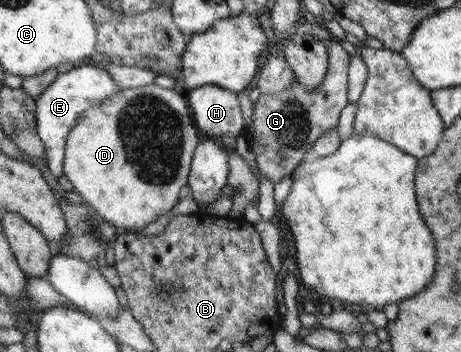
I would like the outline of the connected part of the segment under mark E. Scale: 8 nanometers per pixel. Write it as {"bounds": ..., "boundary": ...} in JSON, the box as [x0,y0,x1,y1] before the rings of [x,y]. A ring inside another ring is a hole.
{"bounds":[35,63,123,178],"boundary":[[[88,63],[79,67],[75,66],[63,74],[58,73],[53,84],[47,86],[41,96],[35,98],[37,101],[37,112],[35,112],[37,133],[39,133],[39,137],[47,149],[47,164],[53,176],[59,178],[62,175],[67,136],[69,136],[71,128],[79,122],[81,114],[91,110],[91,108],[99,108],[105,100],[113,98],[121,90],[123,87],[117,85],[117,81],[101,64],[92,65]]]}

